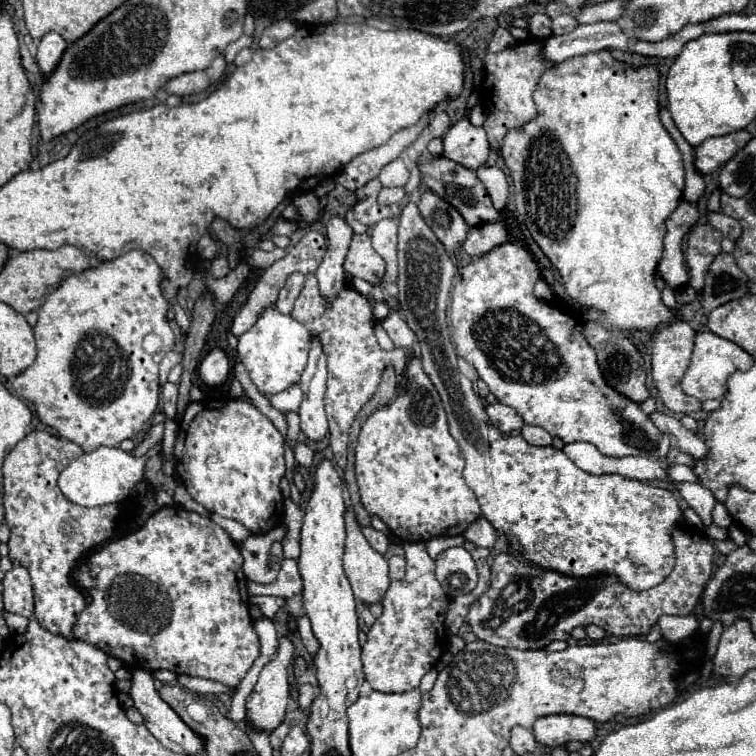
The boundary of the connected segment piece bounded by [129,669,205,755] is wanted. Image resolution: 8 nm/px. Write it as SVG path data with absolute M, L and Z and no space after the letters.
M137 669L137 671L133 673L133 685L131 685L129 695L133 697L135 707L137 707L139 713L143 715L147 729L159 739L159 743L161 743L163 747L171 749L173 753L181 753L181 755L195 755L195 753L203 753L203 751L205 751L205 739L203 739L199 733L195 733L189 725L185 725L183 719L159 697L159 693L157 693L157 689L155 689L155 685L153 685L153 677L151 677L149 671Z

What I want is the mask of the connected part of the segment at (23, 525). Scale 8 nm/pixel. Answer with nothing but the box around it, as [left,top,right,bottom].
[3,431,115,639]

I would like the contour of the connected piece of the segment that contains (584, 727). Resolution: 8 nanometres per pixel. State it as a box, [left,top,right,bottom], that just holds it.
[533,715,595,747]

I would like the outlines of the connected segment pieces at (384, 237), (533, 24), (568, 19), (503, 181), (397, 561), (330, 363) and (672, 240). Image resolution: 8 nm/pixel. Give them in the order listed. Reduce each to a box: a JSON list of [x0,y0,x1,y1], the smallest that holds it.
[[371,219,397,287],[529,13,551,39],[553,13,577,35],[475,165,509,211],[389,557,405,579],[291,273,407,469],[657,215,689,289]]

